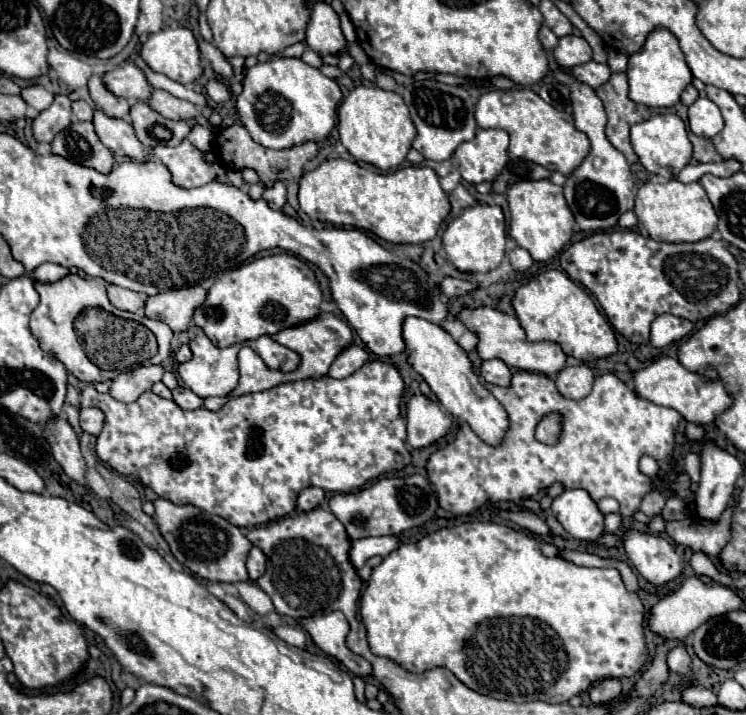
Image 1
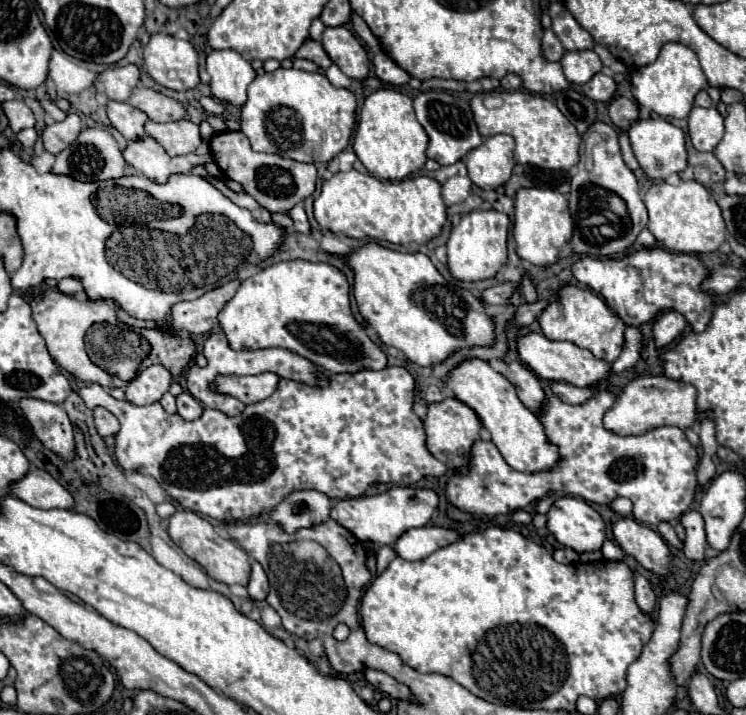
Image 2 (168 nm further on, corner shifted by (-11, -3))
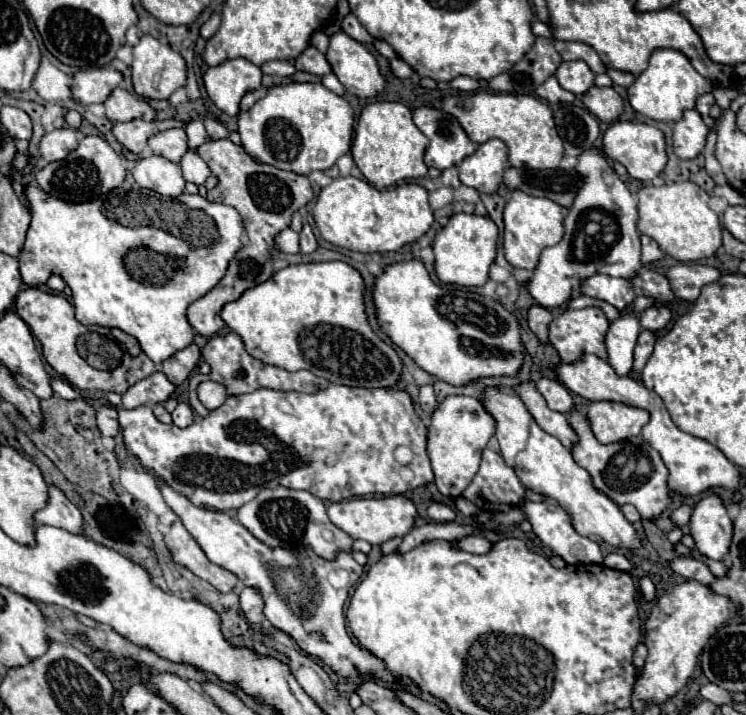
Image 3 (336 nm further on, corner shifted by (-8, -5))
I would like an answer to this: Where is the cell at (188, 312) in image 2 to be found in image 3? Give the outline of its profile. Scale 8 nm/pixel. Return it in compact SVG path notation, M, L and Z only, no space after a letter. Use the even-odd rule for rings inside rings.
M230 139L208 141L202 147L198 147L198 153L208 163L212 175L218 179L218 185L206 193L206 199L212 203L232 205L240 213L248 235L248 245L244 245L236 253L236 257L228 263L228 271L220 279L220 283L212 291L208 291L202 299L194 301L188 307L190 325L200 335L210 337L224 327L220 309L226 303L240 299L244 291L268 281L274 275L274 267L272 267L272 251L276 251L274 239L280 231L290 227L292 215L303 208L314 195L308 177L282 171L272 165L258 165L240 145L234 145Z

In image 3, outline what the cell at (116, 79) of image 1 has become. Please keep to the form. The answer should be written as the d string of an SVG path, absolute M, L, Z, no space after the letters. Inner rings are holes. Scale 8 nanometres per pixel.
M98 67L98 69L86 69L78 71L72 75L72 99L80 105L90 105L90 103L104 103L106 97L116 89L122 81L122 75L114 69L108 67Z

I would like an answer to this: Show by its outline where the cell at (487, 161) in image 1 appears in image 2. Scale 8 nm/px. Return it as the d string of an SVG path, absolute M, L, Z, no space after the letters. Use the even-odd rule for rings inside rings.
M491 135L467 155L469 179L481 189L495 189L507 183L515 167L515 139L511 135Z

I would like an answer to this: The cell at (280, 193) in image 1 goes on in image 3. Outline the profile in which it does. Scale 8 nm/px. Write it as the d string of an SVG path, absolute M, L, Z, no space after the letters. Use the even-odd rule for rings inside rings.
M306 223L304 225L304 229L300 231L300 247L302 247L302 253L312 253L312 251L316 251L316 239L314 239L314 233L312 233L312 229L310 229L310 225Z

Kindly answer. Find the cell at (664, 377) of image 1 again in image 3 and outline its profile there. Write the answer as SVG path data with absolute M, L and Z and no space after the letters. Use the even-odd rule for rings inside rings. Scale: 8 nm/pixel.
M594 401L586 405L586 419L592 433L604 445L616 443L634 435L648 423L648 413L644 409L628 407L614 401Z

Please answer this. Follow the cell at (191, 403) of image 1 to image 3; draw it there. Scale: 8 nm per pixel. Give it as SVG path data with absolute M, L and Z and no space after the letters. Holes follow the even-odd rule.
M178 403L178 407L172 411L172 421L174 421L176 427L188 427L188 425L192 425L194 417L192 417L192 409L190 409L190 405L186 405L186 403Z

